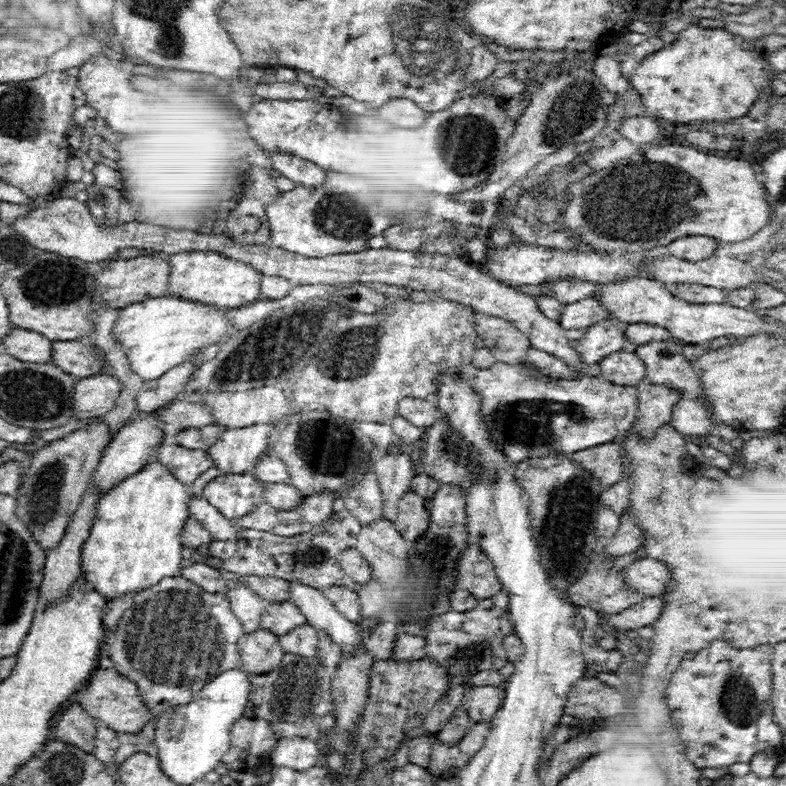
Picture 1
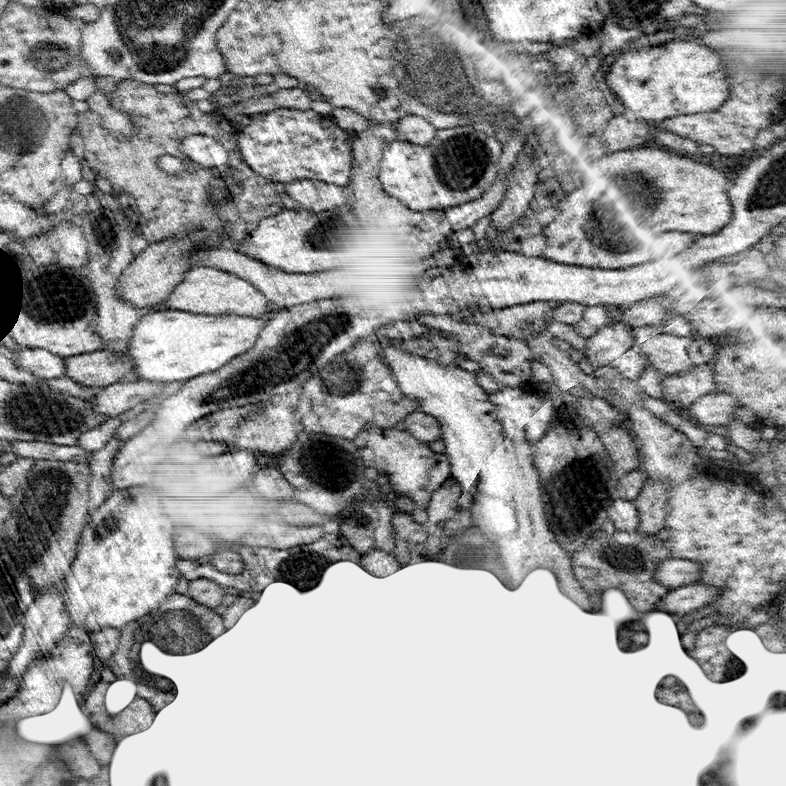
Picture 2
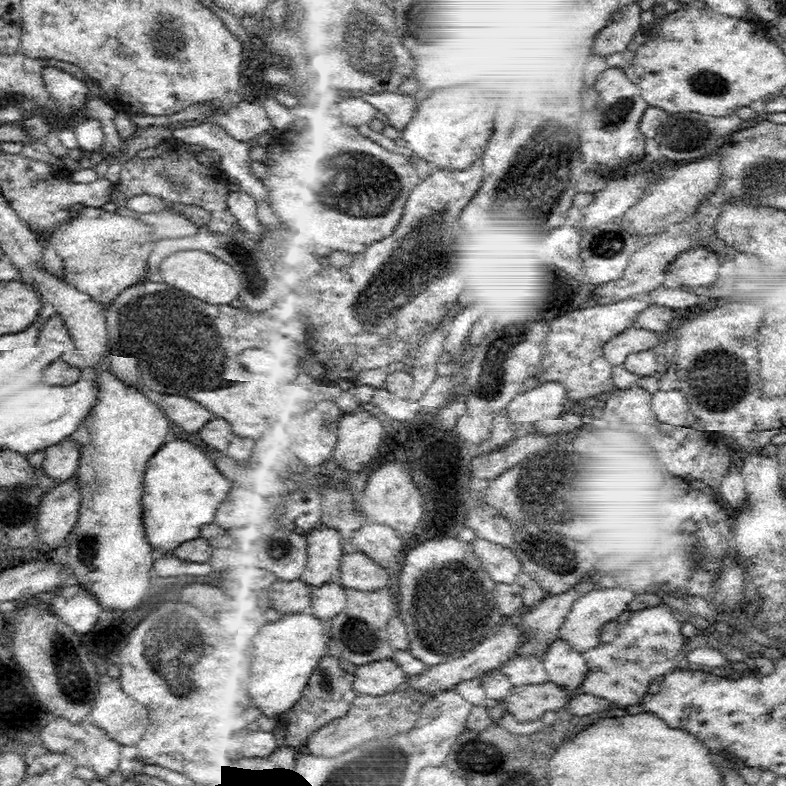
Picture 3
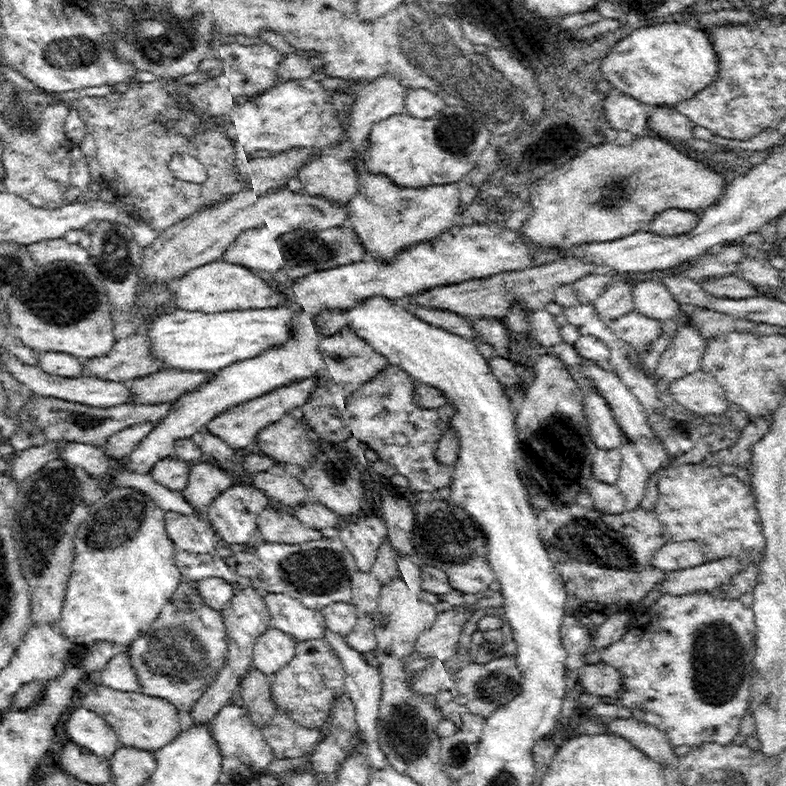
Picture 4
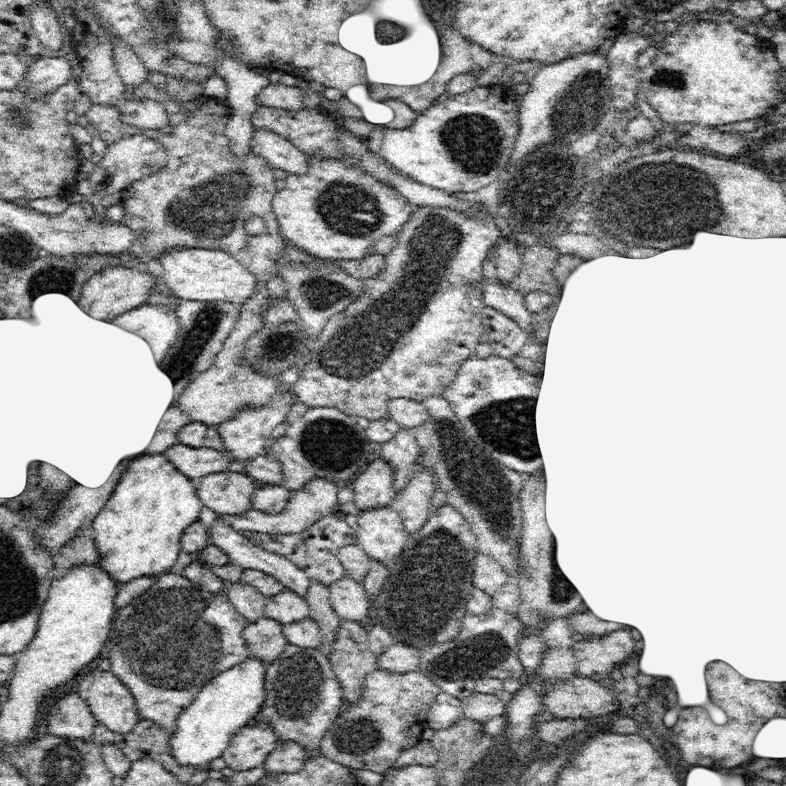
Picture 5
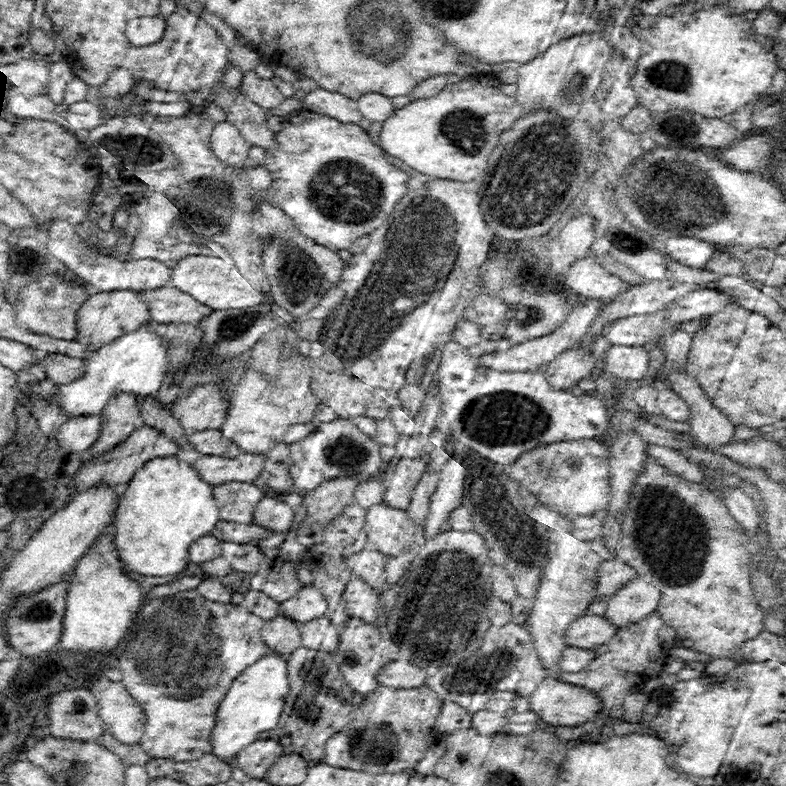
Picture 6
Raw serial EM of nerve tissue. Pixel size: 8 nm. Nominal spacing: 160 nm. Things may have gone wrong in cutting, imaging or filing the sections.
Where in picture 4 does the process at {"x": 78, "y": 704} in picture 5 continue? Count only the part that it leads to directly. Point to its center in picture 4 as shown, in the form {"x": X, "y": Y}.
{"x": 88, "y": 768}

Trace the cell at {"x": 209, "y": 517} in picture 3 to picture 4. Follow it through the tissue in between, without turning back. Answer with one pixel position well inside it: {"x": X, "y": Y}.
{"x": 124, "y": 575}

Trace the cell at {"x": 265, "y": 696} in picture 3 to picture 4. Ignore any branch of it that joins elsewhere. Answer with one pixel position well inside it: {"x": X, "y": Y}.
{"x": 187, "y": 771}

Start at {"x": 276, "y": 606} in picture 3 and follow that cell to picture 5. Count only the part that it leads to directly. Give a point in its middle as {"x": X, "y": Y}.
{"x": 266, "y": 640}

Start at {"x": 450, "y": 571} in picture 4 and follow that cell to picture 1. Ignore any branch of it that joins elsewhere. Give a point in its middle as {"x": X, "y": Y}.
{"x": 476, "y": 571}

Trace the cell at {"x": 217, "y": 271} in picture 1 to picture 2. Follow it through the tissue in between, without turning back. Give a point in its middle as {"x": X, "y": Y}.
{"x": 204, "y": 291}

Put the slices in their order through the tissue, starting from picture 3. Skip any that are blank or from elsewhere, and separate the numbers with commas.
3, 6, 5, 1, 2, 4

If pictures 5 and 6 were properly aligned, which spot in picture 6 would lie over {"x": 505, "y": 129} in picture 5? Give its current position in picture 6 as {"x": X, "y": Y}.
{"x": 493, "y": 120}

